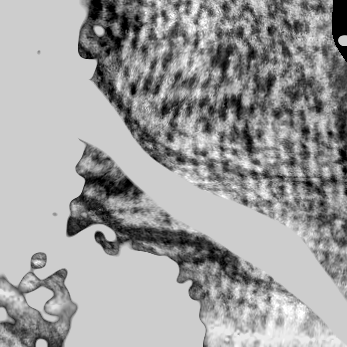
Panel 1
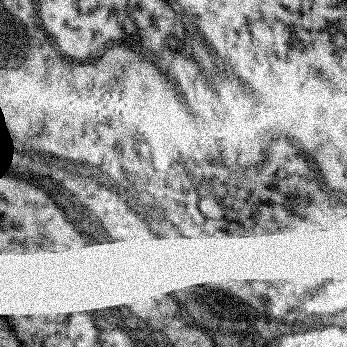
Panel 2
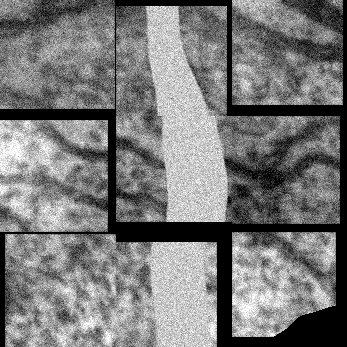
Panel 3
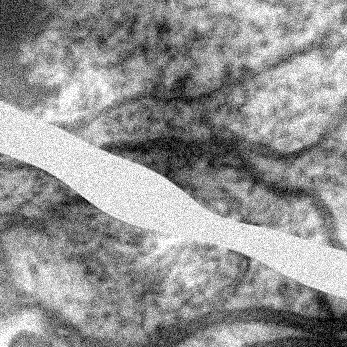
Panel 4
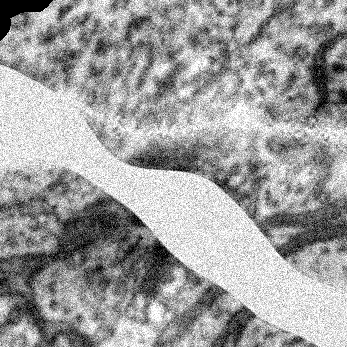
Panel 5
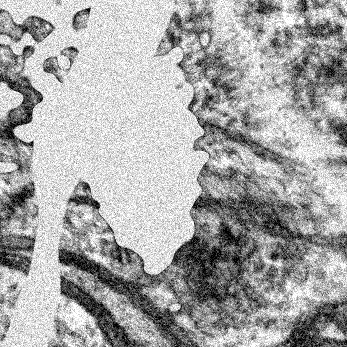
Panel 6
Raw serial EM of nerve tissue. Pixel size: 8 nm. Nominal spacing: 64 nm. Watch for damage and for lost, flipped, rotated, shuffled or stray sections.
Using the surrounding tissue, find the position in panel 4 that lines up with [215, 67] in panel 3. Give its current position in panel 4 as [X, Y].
[166, 296]

